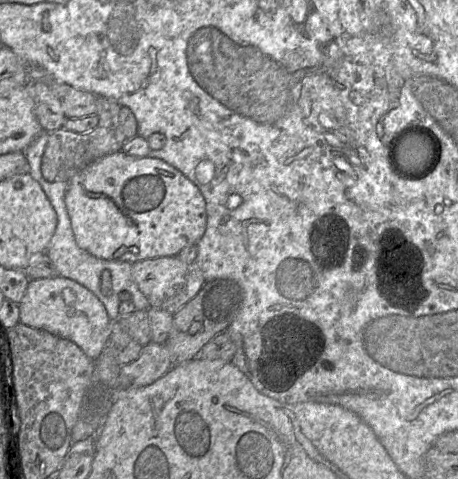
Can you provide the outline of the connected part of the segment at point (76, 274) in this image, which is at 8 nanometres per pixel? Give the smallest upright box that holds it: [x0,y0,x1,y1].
[25,132,150,321]

